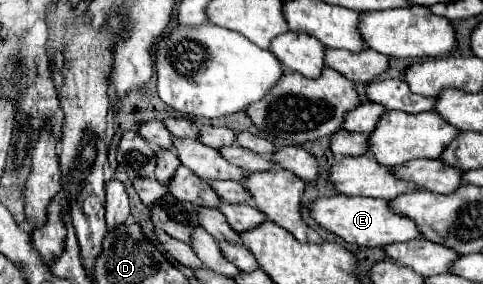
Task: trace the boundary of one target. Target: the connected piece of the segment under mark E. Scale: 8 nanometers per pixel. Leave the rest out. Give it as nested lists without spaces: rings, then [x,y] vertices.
[[[336,194],[328,198],[318,198],[310,204],[310,216],[328,232],[340,236],[342,240],[358,246],[370,246],[370,248],[380,248],[384,244],[392,242],[408,242],[412,238],[418,238],[416,226],[408,222],[406,218],[400,218],[398,214],[392,214],[388,210],[388,202],[382,199],[346,196]]]

